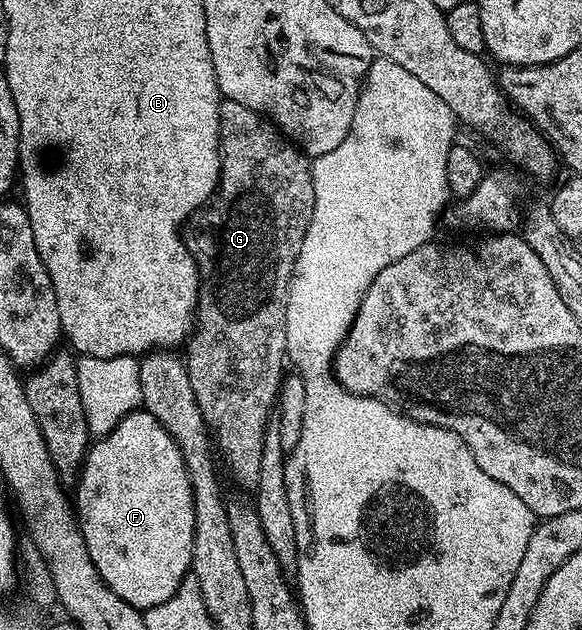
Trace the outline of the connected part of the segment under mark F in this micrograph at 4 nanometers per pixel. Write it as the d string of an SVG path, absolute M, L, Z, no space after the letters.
M142 408L135 410L120 420L115 430L109 431L90 443L87 456L83 459L82 467L78 471L78 478L79 487L76 488L75 494L73 490L73 505L79 523L79 531L82 532L85 540L85 548L89 548L89 558L93 560L93 568L97 568L101 580L105 580L105 584L109 584L109 588L113 588L113 592L117 592L117 596L121 596L121 600L125 600L125 604L129 604L140 612L149 610L154 605L162 604L165 600L173 597L178 592L183 578L191 569L193 536L195 535L195 497L183 453L173 440L173 436L169 436L169 432L165 432L165 428L148 410Z

